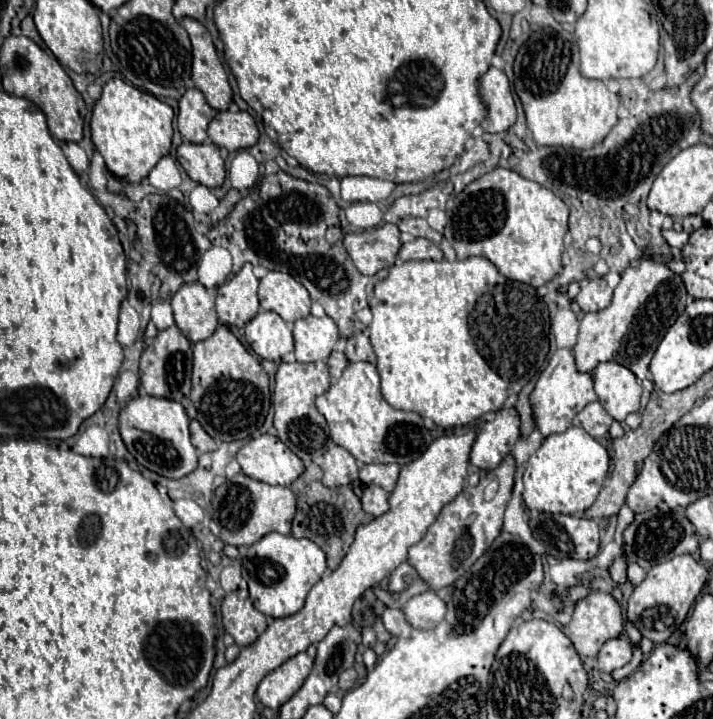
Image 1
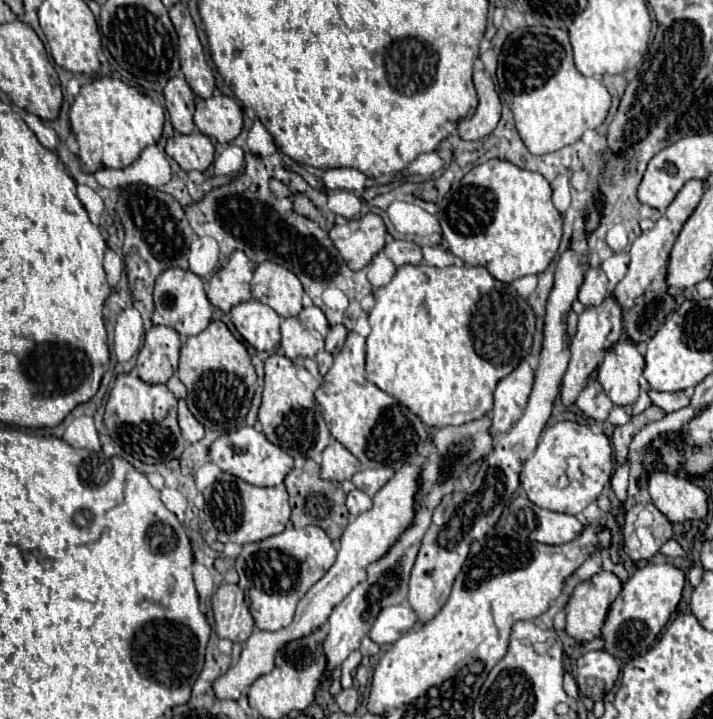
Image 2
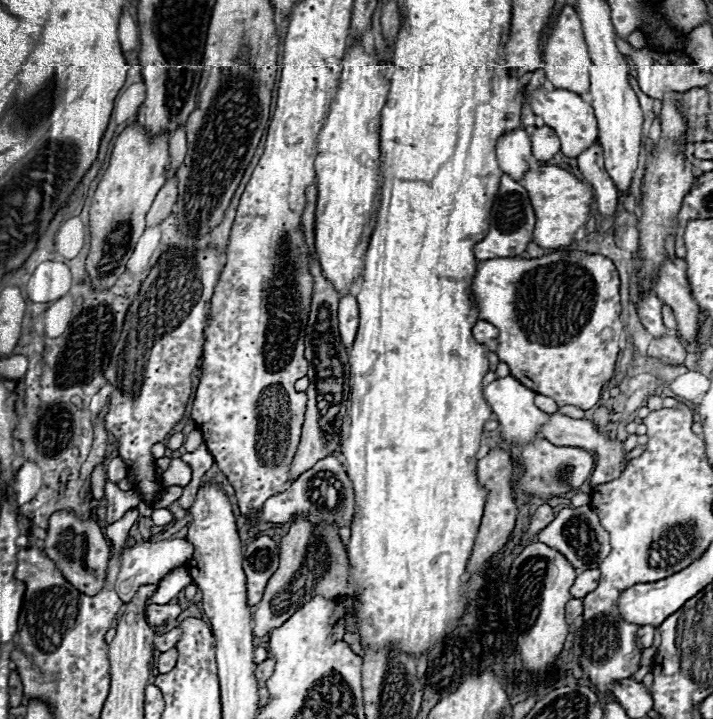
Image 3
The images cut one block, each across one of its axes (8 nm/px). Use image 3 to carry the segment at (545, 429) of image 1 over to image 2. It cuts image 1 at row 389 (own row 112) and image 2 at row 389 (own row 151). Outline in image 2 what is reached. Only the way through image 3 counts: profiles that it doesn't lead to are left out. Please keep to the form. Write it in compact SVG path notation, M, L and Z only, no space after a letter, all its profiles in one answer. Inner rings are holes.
M608 296L600 306L592 306L592 308L586 308L582 314L580 314L580 320L578 320L578 330L576 334L570 338L570 362L568 362L568 368L564 372L564 378L562 378L562 394L560 394L560 400L566 408L570 408L578 394L588 386L590 382L590 374L596 370L596 366L600 366L602 358L604 358L604 352L608 348L612 348L618 338L622 334L622 316L620 316L620 306Z

